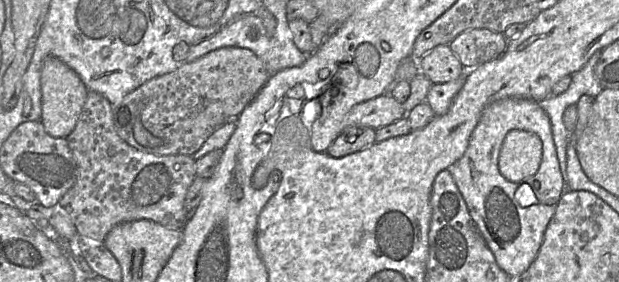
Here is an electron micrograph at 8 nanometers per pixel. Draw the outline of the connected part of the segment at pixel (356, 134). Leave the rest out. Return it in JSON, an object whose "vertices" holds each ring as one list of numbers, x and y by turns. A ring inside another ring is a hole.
{"vertices":[[349,126,327,149,329,156,340,158,360,151,376,142,376,130,371,127]]}

